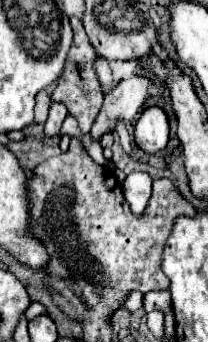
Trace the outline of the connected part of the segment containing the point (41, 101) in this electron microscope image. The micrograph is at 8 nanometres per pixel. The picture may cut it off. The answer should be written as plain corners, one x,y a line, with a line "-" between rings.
44,90
36,94
36,108
34,108
36,110
36,118
34,118
36,124
44,124
46,122
48,112
50,112
50,104
52,104
52,100

